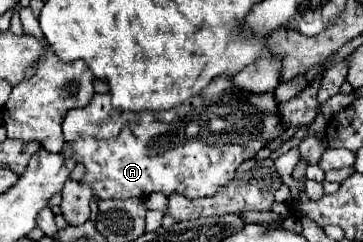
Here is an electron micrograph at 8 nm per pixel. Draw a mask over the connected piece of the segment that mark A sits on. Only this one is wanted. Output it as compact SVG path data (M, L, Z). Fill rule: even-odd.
M227 77L211 81L199 95L191 97L187 105L179 105L179 109L173 109L171 113L119 113L115 109L107 109L107 103L109 93L95 93L87 107L71 109L63 117L63 155L75 157L79 163L83 161L83 183L87 183L93 189L93 195L99 199L145 199L153 191L161 191L165 195L179 191L187 197L213 195L219 187L231 181L235 169L243 161L255 157L255 153L283 129L277 117L273 93L263 97L243 93L241 89L235 89Z

